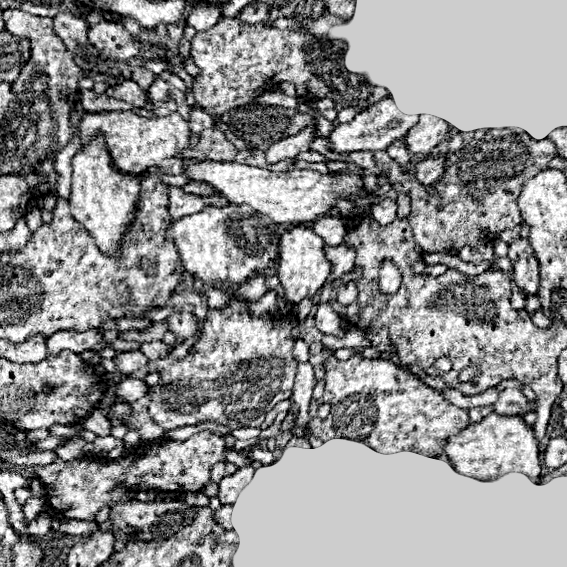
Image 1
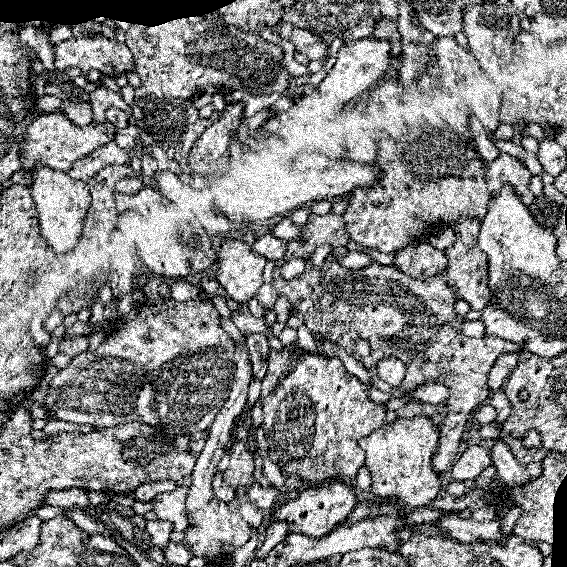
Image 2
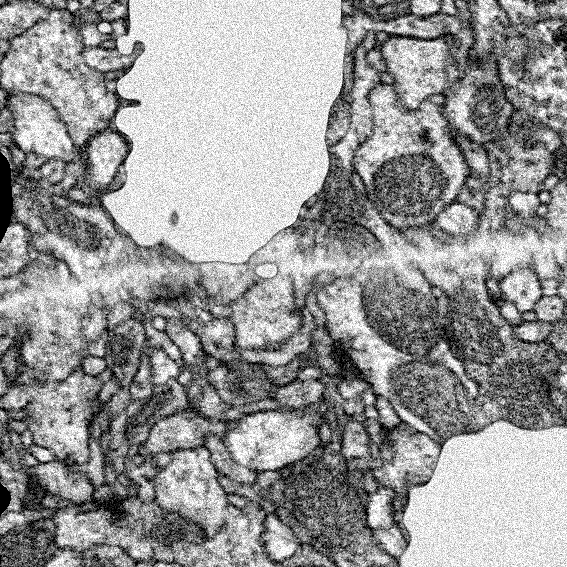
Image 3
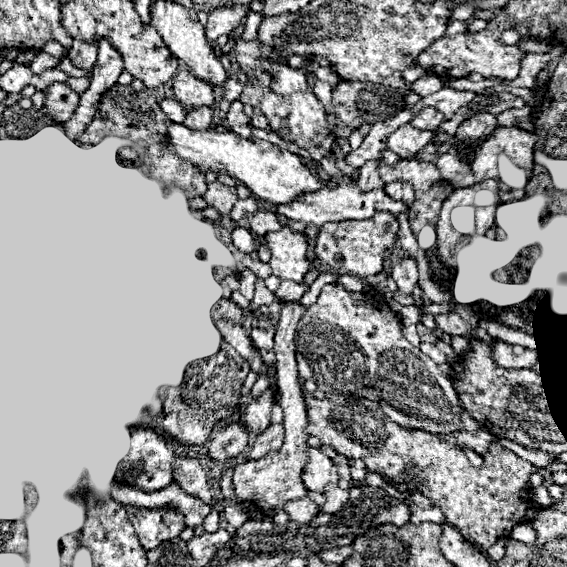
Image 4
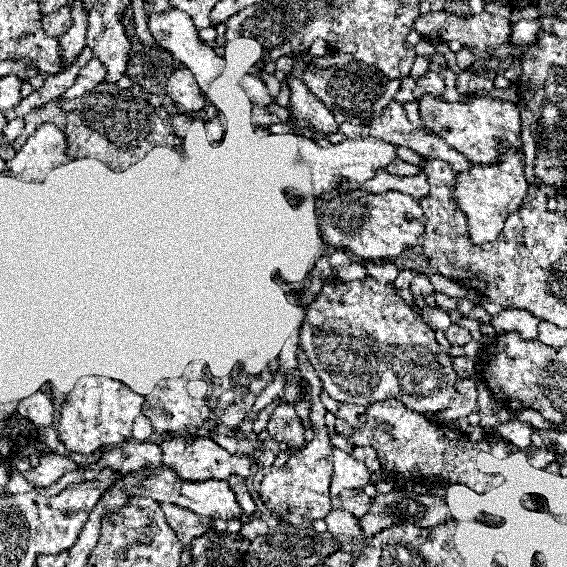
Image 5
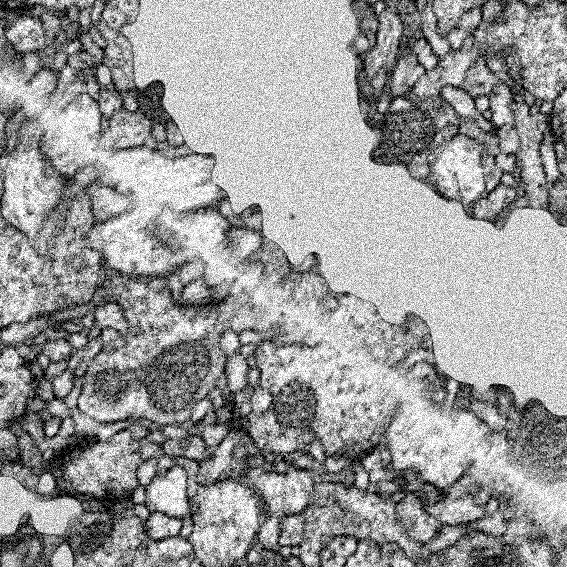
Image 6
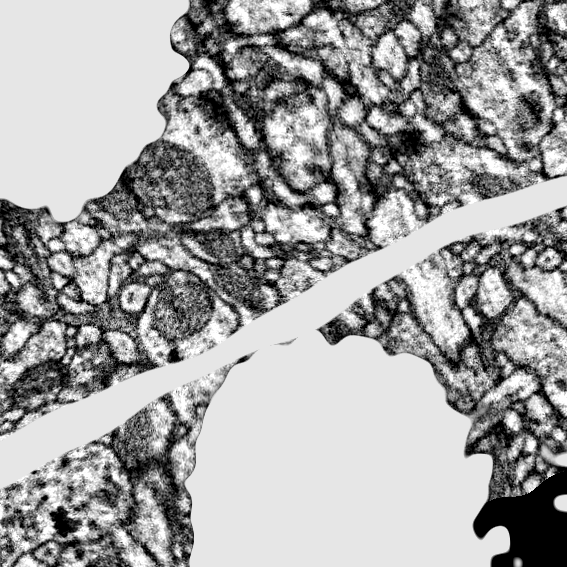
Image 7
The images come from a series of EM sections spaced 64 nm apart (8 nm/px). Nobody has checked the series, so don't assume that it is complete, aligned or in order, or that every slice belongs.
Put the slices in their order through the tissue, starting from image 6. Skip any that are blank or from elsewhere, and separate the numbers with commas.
6, 1, 5, 2, 4, 7, 3

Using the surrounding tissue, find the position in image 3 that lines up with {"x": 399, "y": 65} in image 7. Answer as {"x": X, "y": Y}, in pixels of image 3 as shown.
{"x": 157, "y": 362}

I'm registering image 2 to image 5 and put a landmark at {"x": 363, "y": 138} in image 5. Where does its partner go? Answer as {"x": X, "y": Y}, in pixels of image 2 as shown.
{"x": 159, "y": 166}

